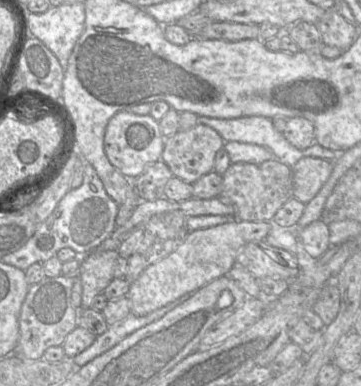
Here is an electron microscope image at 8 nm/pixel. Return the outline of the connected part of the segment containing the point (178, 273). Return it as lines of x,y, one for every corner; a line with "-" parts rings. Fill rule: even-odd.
235,220
188,232
184,242
175,251
147,267
130,284
126,296
130,301
131,314
145,316
219,277
228,275
242,247
252,241
264,240
270,227
271,222
268,221

